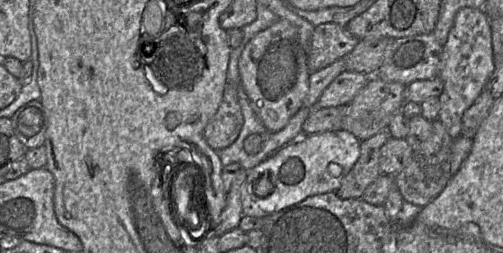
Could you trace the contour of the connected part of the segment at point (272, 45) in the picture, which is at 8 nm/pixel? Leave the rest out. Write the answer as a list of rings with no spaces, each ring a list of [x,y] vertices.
[[[278,19],[272,26],[256,34],[245,46],[239,59],[240,84],[251,107],[267,129],[266,134],[252,134],[244,141],[244,150],[253,155],[260,151],[268,133],[283,129],[290,119],[302,108],[309,90],[311,72],[307,66],[307,54],[302,47],[296,27],[288,20]]]

